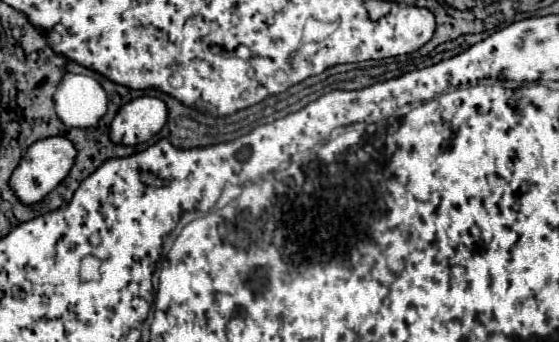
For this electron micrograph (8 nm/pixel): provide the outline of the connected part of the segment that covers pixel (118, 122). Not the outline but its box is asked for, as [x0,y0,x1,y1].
[109,97,167,145]

